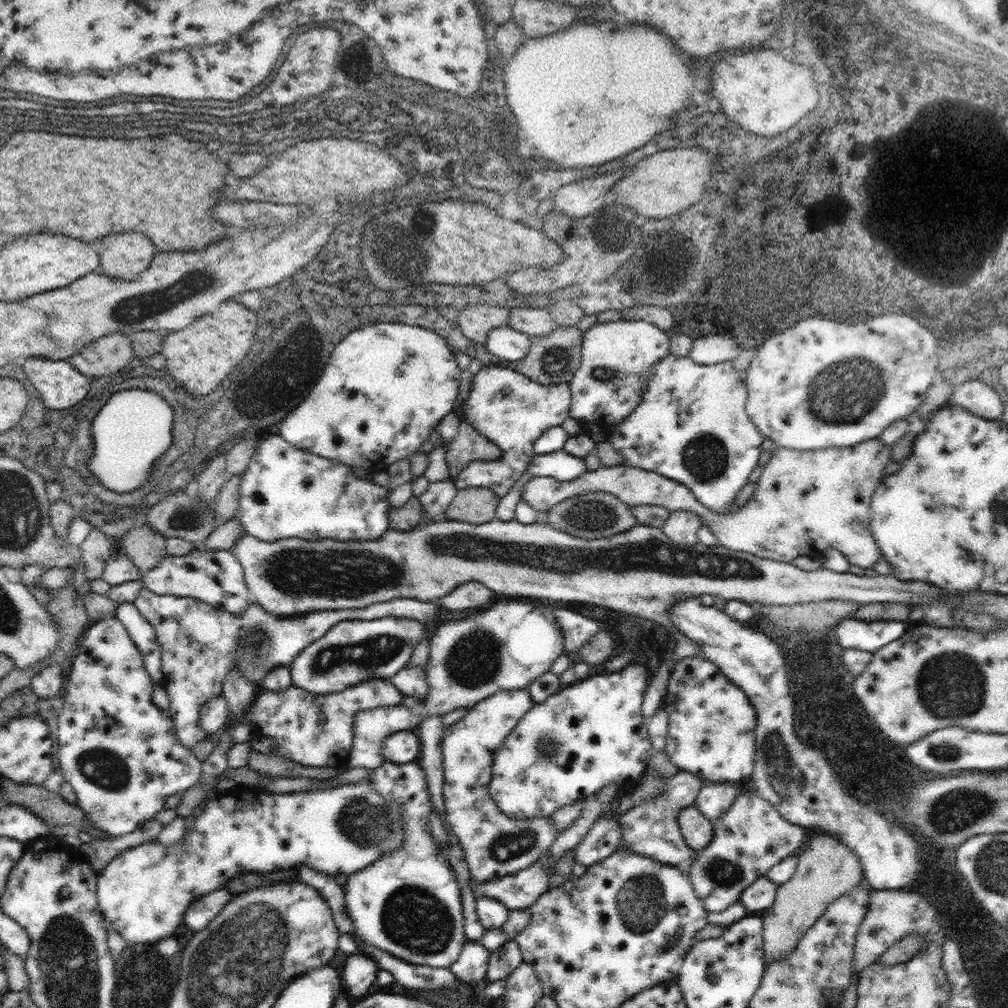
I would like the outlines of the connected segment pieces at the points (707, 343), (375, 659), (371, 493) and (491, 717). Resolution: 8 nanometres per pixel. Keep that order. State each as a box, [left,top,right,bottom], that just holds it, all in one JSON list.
[[689,336,737,364],[289,618,427,696],[235,434,391,542],[443,690,559,882]]

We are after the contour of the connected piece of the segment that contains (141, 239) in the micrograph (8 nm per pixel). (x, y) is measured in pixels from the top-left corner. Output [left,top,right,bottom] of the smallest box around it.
[99,232,155,282]

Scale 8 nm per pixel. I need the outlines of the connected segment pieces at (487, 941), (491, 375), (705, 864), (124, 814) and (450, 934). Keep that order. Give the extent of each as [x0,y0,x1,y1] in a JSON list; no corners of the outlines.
[[483,906,531,952],[453,364,571,498],[687,790,811,912],[55,614,203,838],[345,762,465,968]]

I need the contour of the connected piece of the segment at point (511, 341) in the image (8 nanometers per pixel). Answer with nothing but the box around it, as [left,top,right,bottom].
[485,326,531,362]

